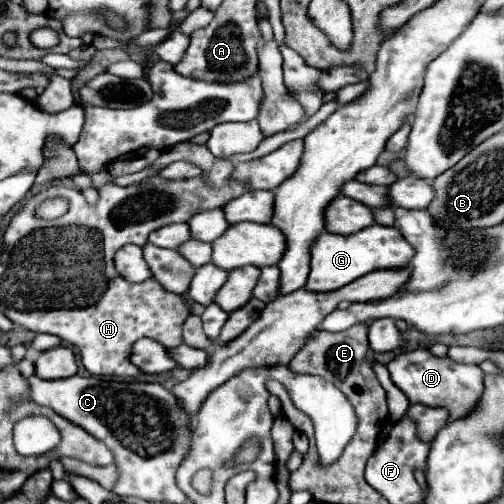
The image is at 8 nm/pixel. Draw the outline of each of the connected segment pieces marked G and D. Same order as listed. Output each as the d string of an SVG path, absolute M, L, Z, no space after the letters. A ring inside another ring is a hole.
M374 223L352 235L322 233L310 247L310 275L308 275L306 289L334 291L374 269L406 267L412 255L414 249L408 245L408 241L404 241L404 237L394 227L382 227Z
M428 349L400 353L388 363L388 371L394 385L404 391L410 403L420 403L426 407L446 407L450 415L450 419L446 419L446 425L470 415L484 391L484 373L478 365L456 363L450 357L434 357Z

